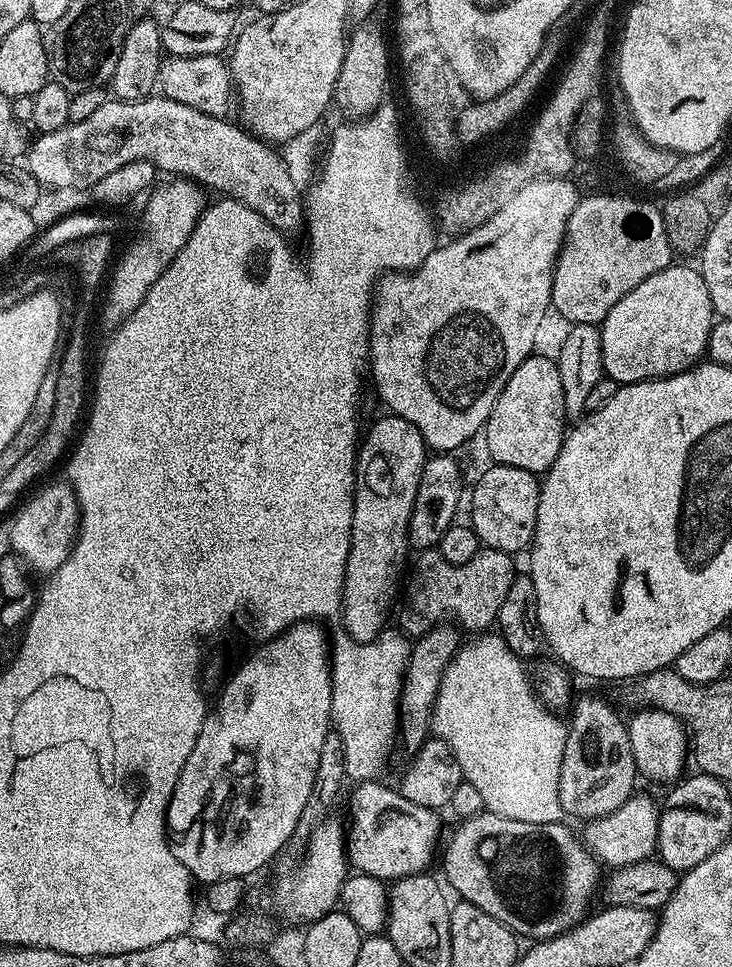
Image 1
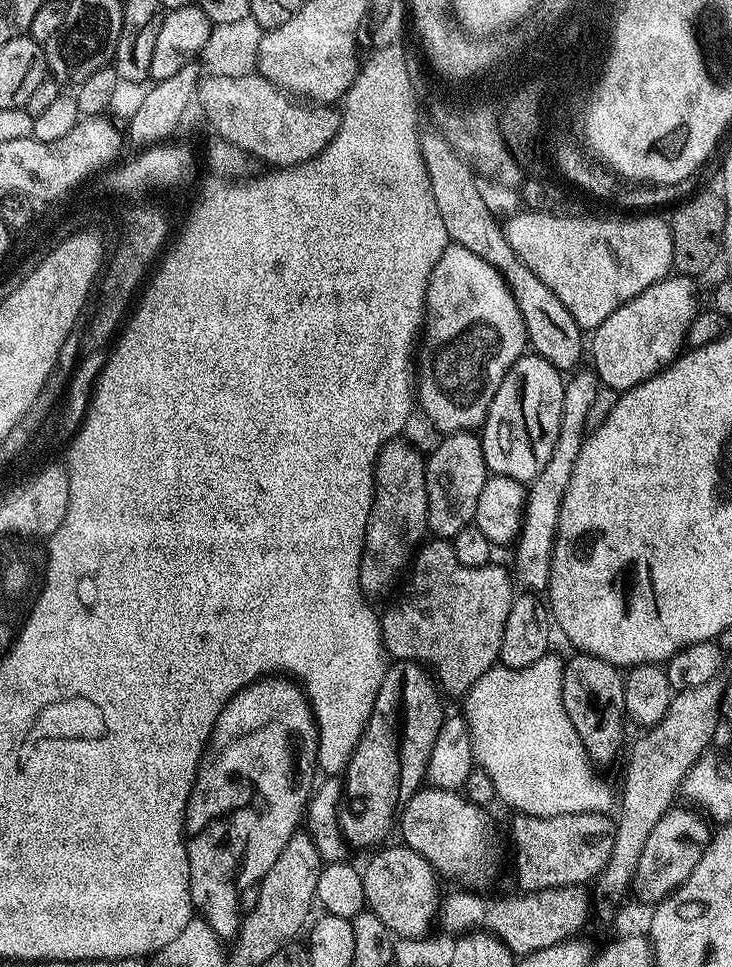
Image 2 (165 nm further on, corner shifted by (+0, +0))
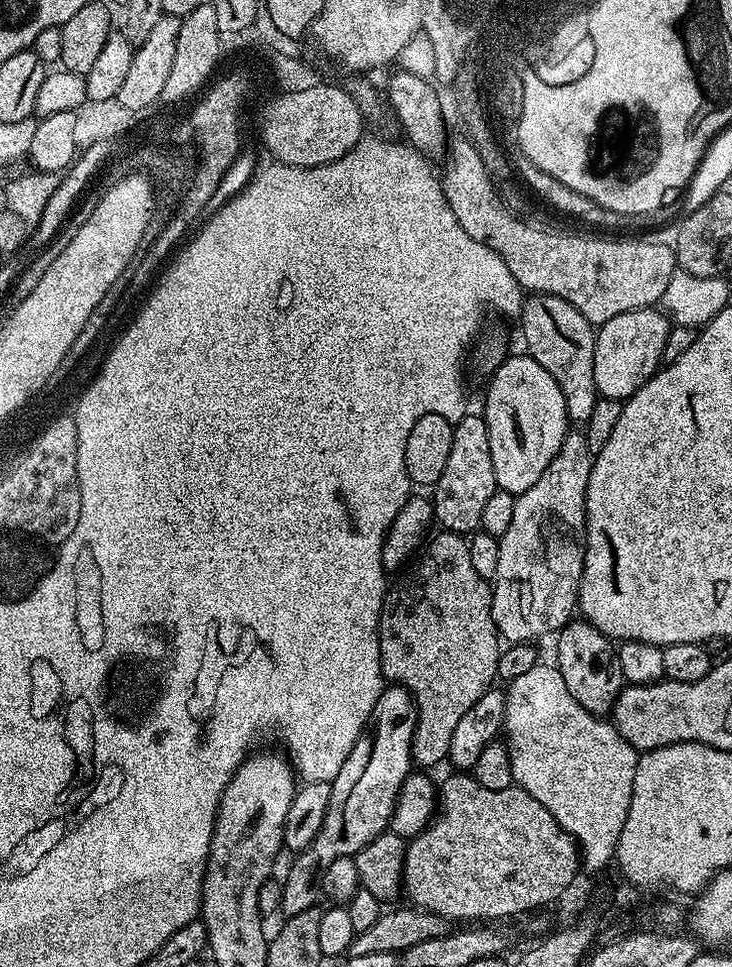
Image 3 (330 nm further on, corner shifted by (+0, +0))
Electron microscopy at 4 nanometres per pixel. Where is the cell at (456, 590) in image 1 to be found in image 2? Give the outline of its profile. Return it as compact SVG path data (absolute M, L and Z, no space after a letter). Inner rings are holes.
M432 538L415 553L410 564L412 577L408 589L380 616L380 633L384 639L385 653L393 661L414 660L417 664L434 670L439 687L457 698L463 697L486 674L486 670L497 667L502 646L502 630L510 615L514 595L514 576L511 571L499 568L493 562L486 566L462 566L454 558L451 543L444 538Z

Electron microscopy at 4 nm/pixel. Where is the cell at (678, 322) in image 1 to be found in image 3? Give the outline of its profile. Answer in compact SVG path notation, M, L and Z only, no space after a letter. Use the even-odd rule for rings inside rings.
M655 307L630 310L599 325L594 346L594 386L597 393L623 402L655 376L662 367L669 327L669 317Z

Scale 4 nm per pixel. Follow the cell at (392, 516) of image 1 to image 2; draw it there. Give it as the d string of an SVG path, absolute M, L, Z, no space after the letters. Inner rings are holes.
M404 438L386 442L380 448L376 469L372 472L372 513L360 563L360 589L365 597L386 595L396 575L409 567L414 553L425 539L428 532L425 463L422 452L420 456L419 450L407 444Z

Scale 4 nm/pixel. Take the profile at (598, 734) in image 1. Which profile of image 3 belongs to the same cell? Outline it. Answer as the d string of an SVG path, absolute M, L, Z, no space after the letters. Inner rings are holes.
M583 618L573 619L565 628L560 629L555 640L554 666L562 674L566 690L574 694L574 702L578 702L578 706L582 706L590 714L607 717L613 711L622 689L622 677L618 671L618 656L614 651L613 641Z

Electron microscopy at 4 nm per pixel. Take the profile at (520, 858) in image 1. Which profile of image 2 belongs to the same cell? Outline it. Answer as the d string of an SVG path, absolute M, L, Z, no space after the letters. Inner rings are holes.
M431 786L421 787L419 792L415 792L408 801L405 802L404 807L398 817L398 836L400 836L403 843L418 854L422 854L422 858L426 858L426 862L430 862L430 866L439 874L445 881L457 880L457 885L463 886L468 890L484 890L488 883L495 878L500 872L500 836L496 833L496 824L492 821L491 811L487 807L480 807L477 804L472 804L471 801L461 794L459 791L451 792L450 790L442 790L441 788L434 788Z

